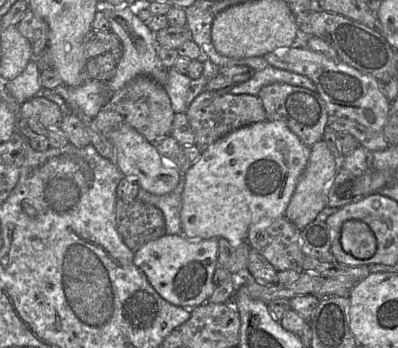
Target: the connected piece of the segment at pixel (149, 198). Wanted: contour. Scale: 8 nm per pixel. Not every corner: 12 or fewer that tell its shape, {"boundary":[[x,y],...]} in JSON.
{"boundary":[[186,174],[170,193],[140,188],[137,200],[162,211],[166,234],[182,233],[181,207]]}

